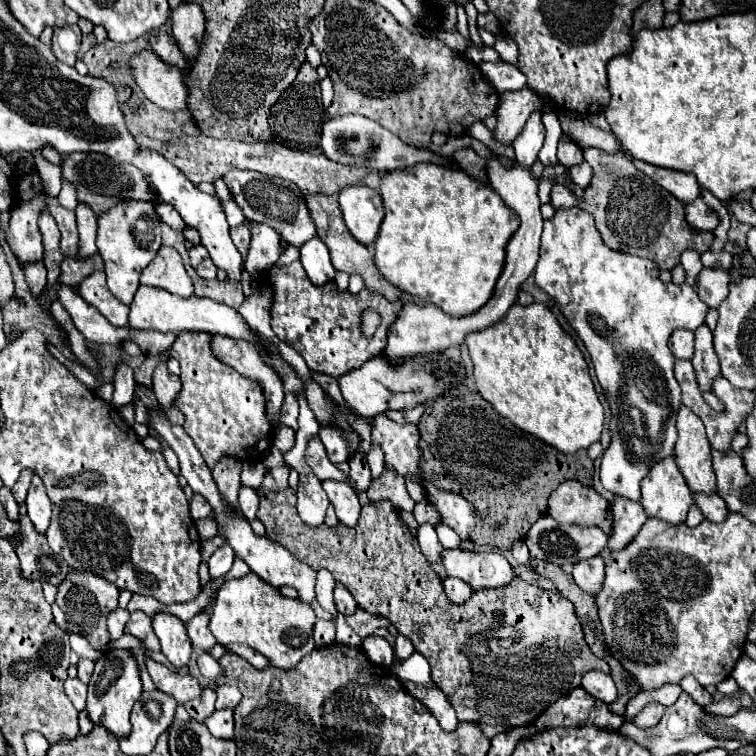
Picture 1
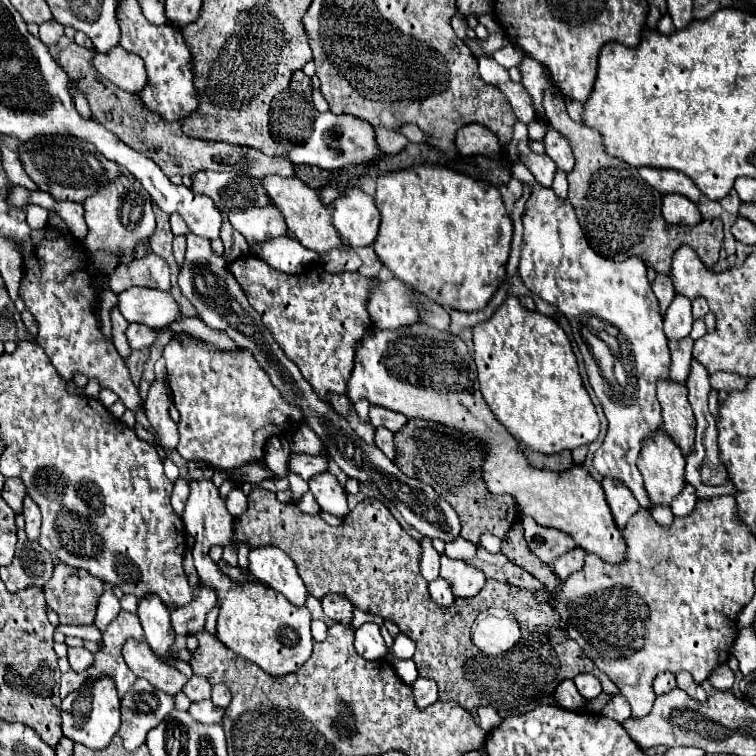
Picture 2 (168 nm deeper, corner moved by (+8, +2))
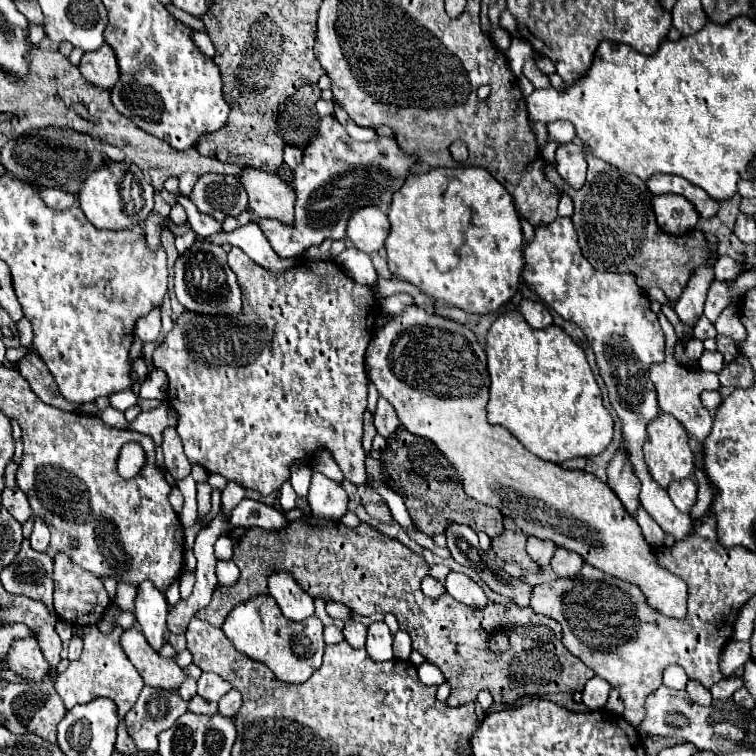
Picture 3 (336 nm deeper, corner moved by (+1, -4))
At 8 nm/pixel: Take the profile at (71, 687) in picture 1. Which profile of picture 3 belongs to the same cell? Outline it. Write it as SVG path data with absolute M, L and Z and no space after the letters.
M94 624L84 628L84 650L80 654L78 660L70 662L68 670L60 672L54 676L54 688L58 692L58 696L62 698L66 710L74 708L76 704L86 704L94 698L110 698L116 704L118 710L118 740L116 740L116 750L122 754L138 754L140 750L136 748L136 744L132 742L132 738L126 732L126 724L124 724L124 716L126 712L136 704L140 692L142 692L142 676L138 674L138 670L134 668L134 664L126 658L126 654L122 652L122 646L118 644L118 636L122 634L122 628L114 628L112 634L102 634Z

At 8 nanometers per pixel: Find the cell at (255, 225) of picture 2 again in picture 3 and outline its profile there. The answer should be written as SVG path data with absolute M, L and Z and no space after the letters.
M324 116L320 118L318 136L304 146L304 158L292 170L292 180L288 180L296 194L294 224L288 226L272 218L258 220L258 224L282 258L296 258L326 238L342 240L346 224L358 208L378 206L386 210L392 204L392 194L402 188L416 162L418 156L402 152L394 138L382 136L370 142L356 142L334 116Z

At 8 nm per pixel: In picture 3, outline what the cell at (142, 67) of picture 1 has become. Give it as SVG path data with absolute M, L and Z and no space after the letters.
M102 44L94 52L84 52L80 60L80 74L94 86L110 90L110 84L118 78L118 62L108 44Z

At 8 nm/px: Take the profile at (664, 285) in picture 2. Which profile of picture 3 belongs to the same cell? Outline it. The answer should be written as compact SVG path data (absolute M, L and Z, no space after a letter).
M661 312L658 314L658 319L666 340L666 357L664 358L664 362L650 366L650 380L652 380L654 386L656 386L658 406L660 406L662 412L672 414L676 420L680 420L682 426L686 428L686 432L688 432L692 438L696 438L698 442L702 442L702 440L706 438L706 434L710 432L710 428L712 428L712 416L710 416L710 412L702 406L700 394L702 394L704 390L718 389L718 386L720 386L718 374L702 370L692 370L692 368L684 368L682 364L678 364L676 358L674 358L674 346L676 346L674 328Z

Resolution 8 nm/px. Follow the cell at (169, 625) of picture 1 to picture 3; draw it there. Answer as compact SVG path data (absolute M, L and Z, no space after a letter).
M150 580L142 582L136 588L134 598L134 616L136 622L150 642L154 650L158 650L168 640L168 628L166 628L166 614L168 614L168 602L164 594L150 584Z

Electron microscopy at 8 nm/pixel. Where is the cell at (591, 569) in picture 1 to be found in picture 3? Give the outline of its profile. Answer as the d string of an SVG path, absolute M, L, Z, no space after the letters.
M556 548L554 556L550 560L550 566L552 566L554 574L560 576L560 578L572 578L572 576L576 576L580 572L582 564L584 564L582 556L574 554L574 552L566 550L566 548Z

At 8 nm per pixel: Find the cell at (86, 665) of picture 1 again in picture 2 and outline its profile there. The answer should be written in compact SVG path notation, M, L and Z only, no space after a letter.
M69 648L67 658L69 658L69 664L75 672L83 672L93 664L93 654L85 648Z

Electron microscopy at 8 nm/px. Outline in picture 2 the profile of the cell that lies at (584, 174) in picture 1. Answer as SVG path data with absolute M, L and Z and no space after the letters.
M557 170L557 172L555 172L553 192L555 192L559 198L565 198L565 196L567 196L567 172L565 172L565 170Z

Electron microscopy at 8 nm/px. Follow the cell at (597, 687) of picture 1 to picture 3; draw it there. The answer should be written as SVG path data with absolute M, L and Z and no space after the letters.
M594 676L586 688L582 690L582 704L590 710L600 710L606 706L608 702L608 694L610 694L610 684L598 676Z

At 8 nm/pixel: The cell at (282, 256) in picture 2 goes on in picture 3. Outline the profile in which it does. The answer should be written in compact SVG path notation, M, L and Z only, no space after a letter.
M248 222L246 226L240 226L234 232L222 232L218 236L196 235L195 243L200 242L214 242L218 246L228 242L232 246L238 246L258 266L270 268L274 272L280 272L282 268L290 268L290 264L296 264L294 258L278 258L278 254L272 250L268 238L264 236L264 232L258 228L258 222Z

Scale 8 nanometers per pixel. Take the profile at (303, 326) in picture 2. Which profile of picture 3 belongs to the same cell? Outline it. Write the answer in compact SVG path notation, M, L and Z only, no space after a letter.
M232 248L228 252L228 266L238 276L238 284L242 290L242 308L244 308L242 314L240 316L224 316L224 314L202 316L194 312L184 312L180 320L174 320L174 328L166 334L164 342L154 350L154 356L152 356L154 366L160 368L168 376L168 402L178 414L176 432L184 444L190 464L200 464L202 468L210 472L222 474L226 480L234 480L236 484L256 490L266 496L266 494L280 490L280 486L288 480L290 466L294 462L298 460L310 462L316 450L324 448L334 456L346 480L350 480L356 486L366 484L366 466L364 466L366 452L362 448L362 416L366 412L364 354L372 338L374 320L378 314L378 304L376 304L376 296L372 288L350 280L350 276L346 276L334 260L308 260L284 272L272 272L272 270L266 270L254 264L240 248Z

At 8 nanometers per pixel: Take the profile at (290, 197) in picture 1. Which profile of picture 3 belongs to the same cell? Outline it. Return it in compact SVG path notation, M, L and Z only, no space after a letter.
M202 174L190 194L190 200L202 214L210 214L220 222L226 216L238 216L248 210L246 190L238 184L236 176Z

